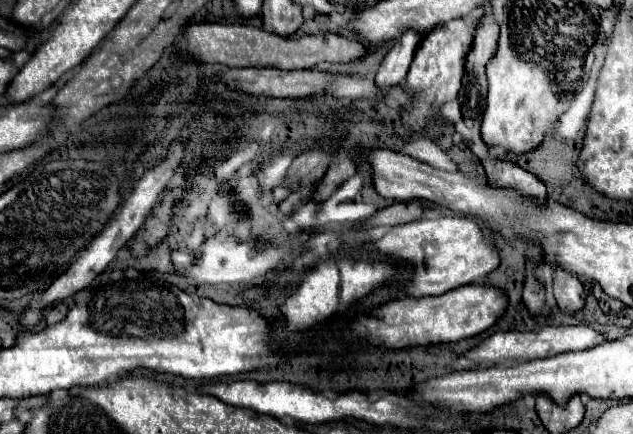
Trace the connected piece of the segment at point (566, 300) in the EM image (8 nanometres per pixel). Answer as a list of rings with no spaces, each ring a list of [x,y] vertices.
[[[553,265],[553,291],[559,307],[579,311],[585,303],[585,287],[579,277],[569,271],[563,271],[559,265]]]

